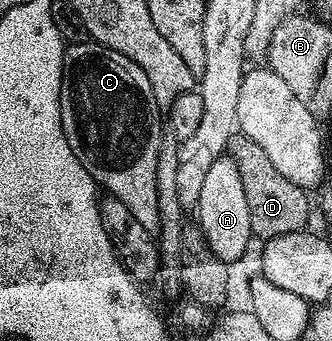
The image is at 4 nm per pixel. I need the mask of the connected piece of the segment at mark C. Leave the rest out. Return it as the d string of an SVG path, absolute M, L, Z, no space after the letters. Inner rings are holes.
M91 41L86 44L71 44L64 53L64 80L62 81L62 93L60 94L60 108L62 109L62 129L66 133L66 141L70 141L70 149L74 149L74 157L78 157L78 161L82 161L82 165L86 169L86 173L90 173L90 177L101 188L104 187L109 196L118 201L125 203L130 209L130 213L134 213L134 217L140 222L147 231L153 233L159 232L160 229L160 206L158 205L158 189L156 188L156 178L158 177L158 161L162 158L160 151L160 123L162 127L162 111L156 105L156 98L150 89L150 81L146 81L146 73L142 73L142 69L138 69L138 65L134 65L134 61L130 61L130 57L126 57L122 53L118 53L114 49L104 47L101 43Z

